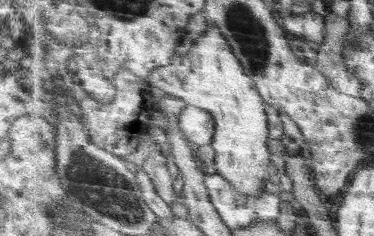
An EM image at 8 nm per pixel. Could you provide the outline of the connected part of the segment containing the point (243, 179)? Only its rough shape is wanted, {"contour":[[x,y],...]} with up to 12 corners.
{"contour":[[209,22],[148,81],[208,110],[214,170],[261,196],[273,172],[266,100]]}

